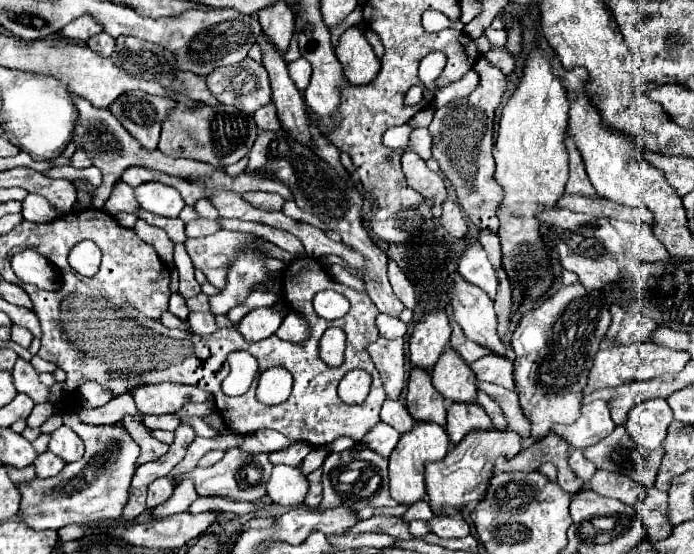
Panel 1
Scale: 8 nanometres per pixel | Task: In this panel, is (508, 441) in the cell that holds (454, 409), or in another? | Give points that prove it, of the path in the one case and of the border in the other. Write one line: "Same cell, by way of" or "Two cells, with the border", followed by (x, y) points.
Two cells, with the border (451, 445), (460, 444), (461, 440), (463, 440), (463, 438), (465, 438), (465, 436), (470, 431), (489, 431), (495, 429)

